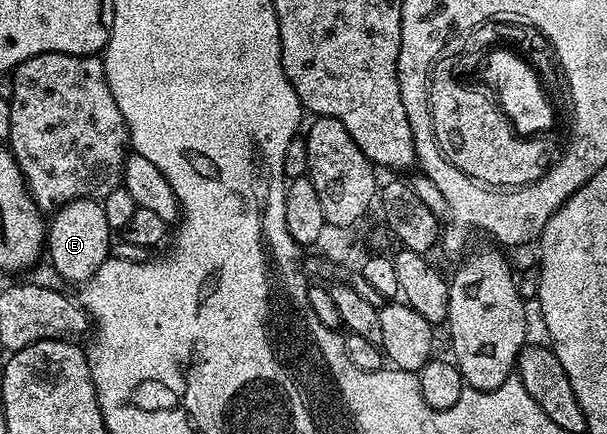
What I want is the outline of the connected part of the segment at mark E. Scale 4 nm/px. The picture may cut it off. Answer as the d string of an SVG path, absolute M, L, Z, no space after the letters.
M74 198L51 213L46 224L46 260L64 280L82 286L110 258L114 229L106 222L103 203L90 198Z

